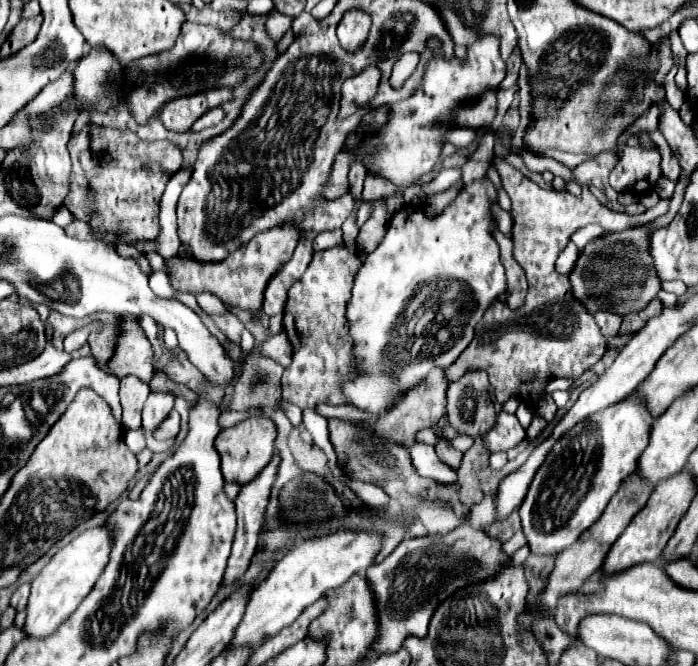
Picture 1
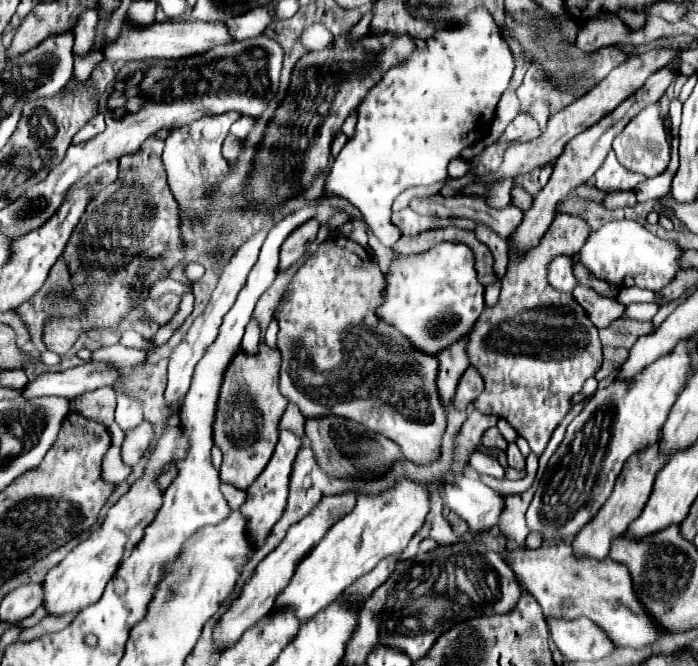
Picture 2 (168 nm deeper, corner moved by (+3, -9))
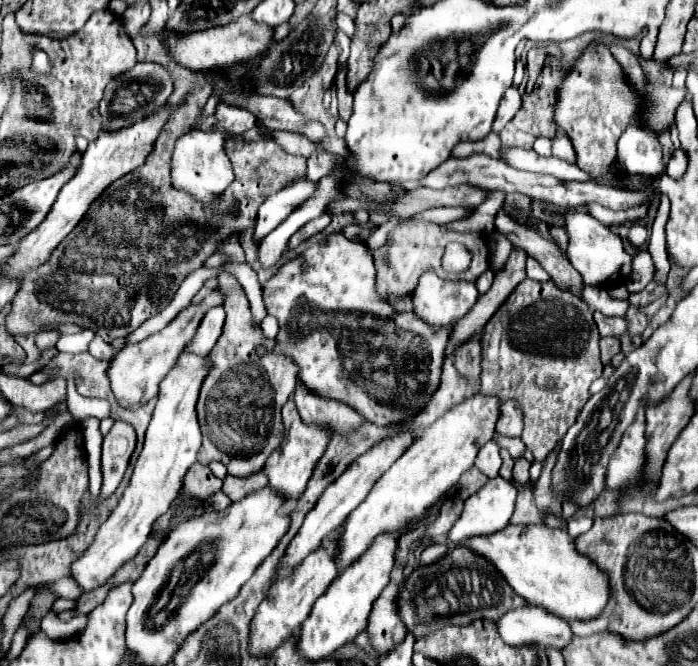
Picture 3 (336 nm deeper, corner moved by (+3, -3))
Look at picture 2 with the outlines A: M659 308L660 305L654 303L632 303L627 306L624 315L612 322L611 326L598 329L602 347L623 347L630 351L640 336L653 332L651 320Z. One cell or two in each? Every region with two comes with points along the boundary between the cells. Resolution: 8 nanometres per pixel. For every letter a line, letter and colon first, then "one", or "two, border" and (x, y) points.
A: two, border (624, 315), (637, 319), (650, 321)

